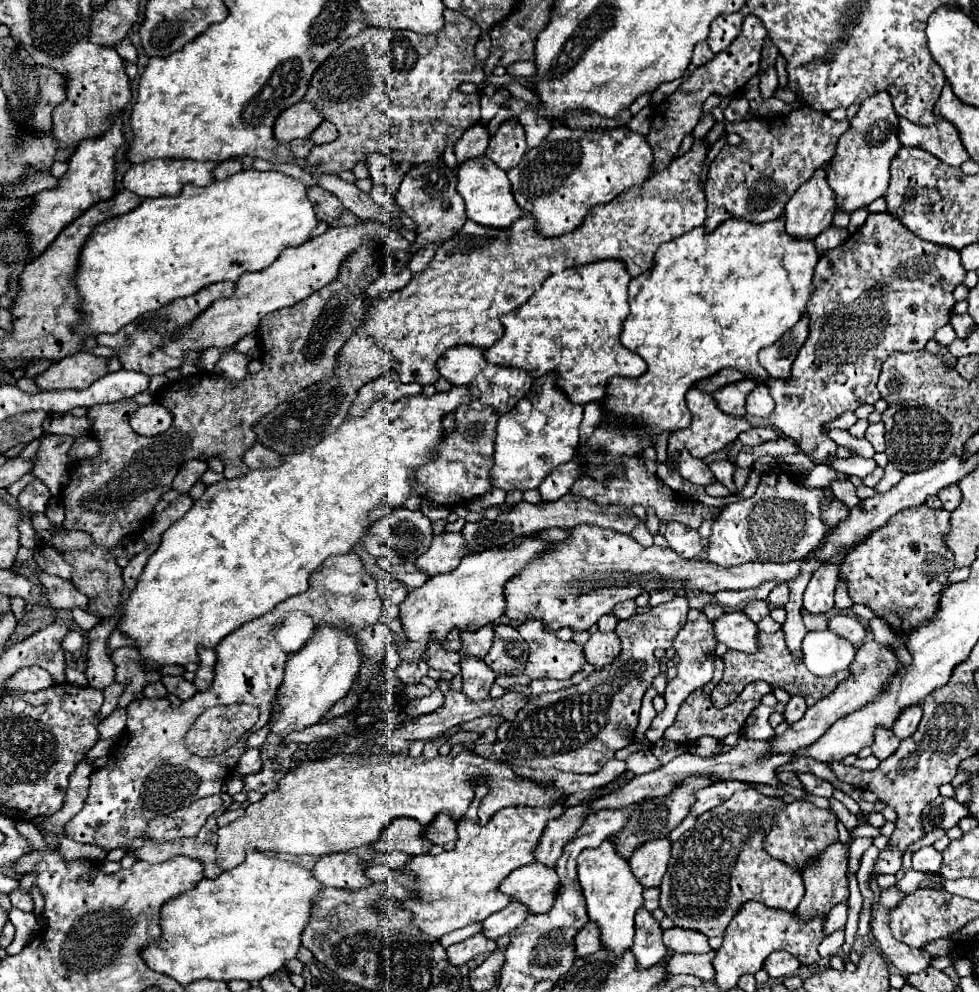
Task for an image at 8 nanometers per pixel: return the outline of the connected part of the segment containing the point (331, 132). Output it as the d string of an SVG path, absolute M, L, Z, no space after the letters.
M323 122L313 134L311 134L311 140L315 144L325 144L325 142L333 142L337 138L337 130L333 128L333 124L329 122Z

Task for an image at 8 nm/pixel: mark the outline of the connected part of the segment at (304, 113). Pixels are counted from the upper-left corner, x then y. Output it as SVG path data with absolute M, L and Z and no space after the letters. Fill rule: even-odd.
M301 100L277 118L275 136L281 142L289 142L293 138L307 138L323 120L325 118L321 116L321 112L317 112L317 108L313 108L313 104Z

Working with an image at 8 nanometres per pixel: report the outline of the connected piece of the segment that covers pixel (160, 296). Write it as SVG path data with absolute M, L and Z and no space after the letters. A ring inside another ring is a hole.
M241 170L225 180L211 182L205 188L185 184L177 196L145 198L137 210L97 224L83 246L75 278L85 308L85 318L77 326L77 332L115 334L137 316L157 310L175 298L191 296L215 282L237 282L245 272L267 268L285 248L301 246L311 240L311 232L317 228L317 216L307 190L309 188L301 180L283 172Z

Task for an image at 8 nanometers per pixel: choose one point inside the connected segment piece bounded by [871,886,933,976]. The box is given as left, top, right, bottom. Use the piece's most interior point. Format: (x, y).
(907, 960)

